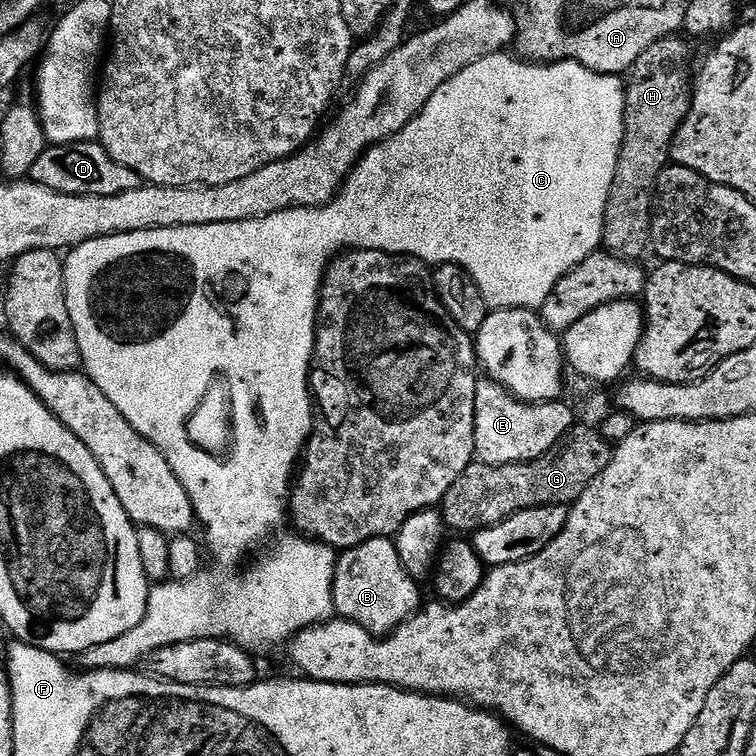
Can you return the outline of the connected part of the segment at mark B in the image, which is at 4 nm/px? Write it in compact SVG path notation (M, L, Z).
M383 536L343 549L336 561L332 606L335 615L362 626L371 636L387 636L421 611L418 580L407 572L399 558L395 539Z

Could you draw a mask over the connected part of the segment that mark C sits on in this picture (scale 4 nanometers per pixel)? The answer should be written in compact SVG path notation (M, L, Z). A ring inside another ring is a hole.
M502 51L486 58L478 58L474 66L466 66L466 70L458 70L458 74L450 78L450 82L442 82L442 86L438 86L438 90L430 94L430 102L422 106L420 113L405 128L398 130L398 134L394 134L389 140L375 144L361 156L344 180L340 194L322 208L291 208L262 218L222 222L210 226L178 226L123 232L88 240L67 253L63 261L66 306L69 307L70 321L73 322L74 332L77 334L83 371L96 383L98 390L102 390L102 394L106 394L106 398L110 398L110 402L118 406L118 414L122 414L122 418L126 418L126 422L130 422L130 426L134 426L134 430L138 430L138 434L149 440L164 455L166 462L170 462L170 470L178 474L178 482L182 482L190 498L197 521L201 525L204 523L203 539L206 541L206 552L218 567L238 567L240 559L251 548L258 547L283 520L285 523L294 477L314 427L314 397L310 387L310 373L316 345L320 288L324 284L328 265L337 256L349 250L365 248L390 252L393 256L412 256L429 266L456 264L473 276L489 309L536 310L546 302L550 290L554 290L556 283L571 268L578 267L587 256L592 256L601 247L604 239L606 202L610 186L614 182L618 154L624 137L625 81L620 76L604 76L601 72L592 72L576 60L537 64L508 55L507 51ZM215 376L225 376L228 379L229 394L236 400L244 400L244 404L236 404L231 408L228 405L228 392L220 384L214 385L208 392ZM231 436L232 453L225 460L219 460L208 453L222 451Z

